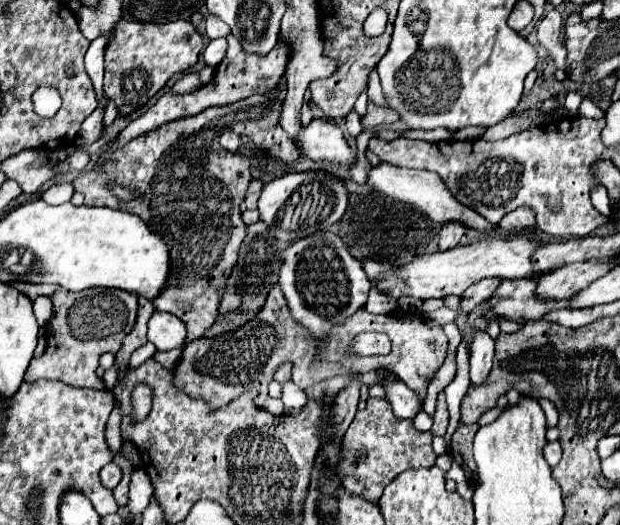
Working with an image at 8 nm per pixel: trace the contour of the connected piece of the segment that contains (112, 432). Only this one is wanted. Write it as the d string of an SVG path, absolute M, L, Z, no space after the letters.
M117 399L113 403L115 403L115 407L113 407L111 415L109 415L109 423L107 423L105 435L107 435L107 443L111 445L111 451L117 453L123 447L123 437L121 437L121 407L119 407Z

